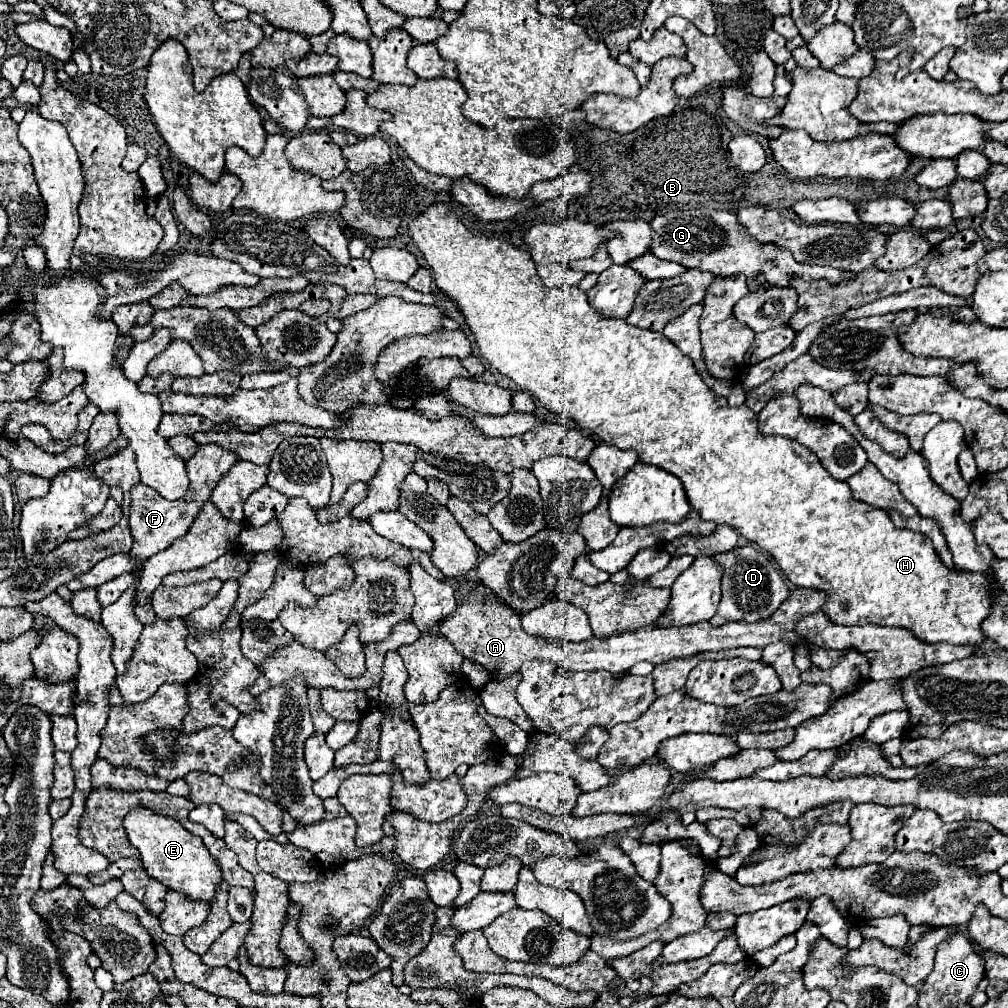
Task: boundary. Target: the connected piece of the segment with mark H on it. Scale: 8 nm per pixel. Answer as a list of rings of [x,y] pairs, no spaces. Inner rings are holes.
[[[443,202],[431,204],[425,212],[415,216],[411,224],[407,226],[407,232],[411,240],[417,244],[417,248],[423,252],[423,258],[433,270],[433,280],[437,288],[451,298],[461,314],[465,316],[467,326],[471,328],[475,342],[479,346],[481,356],[487,360],[487,364],[495,370],[499,370],[503,376],[509,376],[515,384],[519,384],[525,392],[535,396],[547,410],[553,410],[555,414],[562,417],[573,418],[583,430],[589,430],[593,436],[597,436],[601,442],[613,444],[621,450],[635,450],[639,454],[639,460],[645,464],[655,464],[671,474],[675,474],[687,492],[689,504],[699,510],[703,520],[713,520],[715,524],[727,524],[735,528],[745,540],[755,542],[763,550],[767,550],[777,564],[781,566],[783,574],[797,586],[801,588],[813,588],[821,590],[827,594],[827,602],[823,604],[823,612],[835,622],[835,624],[845,624],[845,626],[863,626],[863,624],[877,624],[877,626],[897,626],[897,628],[907,628],[911,630],[919,640],[927,644],[937,644],[937,642],[951,642],[951,644],[971,644],[979,646],[985,642],[985,632],[981,630],[983,620],[991,614],[993,608],[993,576],[979,576],[979,572],[957,572],[957,568],[945,568],[941,564],[941,558],[931,546],[931,540],[913,530],[897,528],[887,512],[881,512],[861,500],[855,500],[851,496],[851,490],[845,482],[839,482],[829,476],[829,472],[821,466],[817,456],[809,452],[803,444],[797,444],[795,440],[789,440],[785,436],[761,436],[757,432],[757,414],[751,412],[747,406],[737,406],[731,408],[723,396],[717,396],[703,380],[701,374],[695,370],[693,360],[685,356],[675,344],[671,344],[661,332],[651,332],[643,330],[637,326],[627,324],[625,320],[615,320],[615,318],[605,318],[593,306],[587,302],[587,294],[579,290],[577,286],[559,286],[559,288],[547,288],[537,270],[535,264],[529,256],[529,252],[515,248],[507,242],[501,242],[497,238],[487,238],[487,236],[475,236],[471,234],[463,222],[457,218],[457,214],[445,206]]]

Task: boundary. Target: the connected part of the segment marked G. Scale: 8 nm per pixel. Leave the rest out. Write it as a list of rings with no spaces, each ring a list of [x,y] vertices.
[[[693,208],[693,210],[673,210],[661,214],[651,220],[651,228],[655,232],[651,254],[661,260],[677,262],[685,268],[699,268],[713,272],[715,276],[733,276],[745,274],[749,290],[755,290],[755,276],[763,274],[769,286],[789,286],[793,276],[803,280],[811,278],[825,278],[831,284],[841,280],[853,280],[853,272],[841,272],[829,266],[811,266],[811,264],[797,264],[787,248],[777,244],[759,244],[753,236],[747,234],[747,228],[737,222],[737,216],[731,212],[719,212],[711,208]]]

